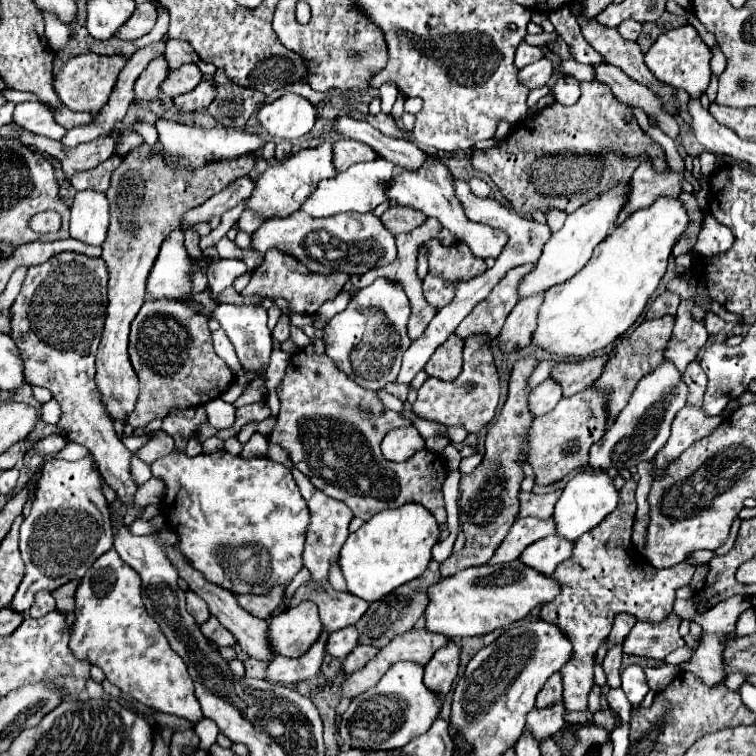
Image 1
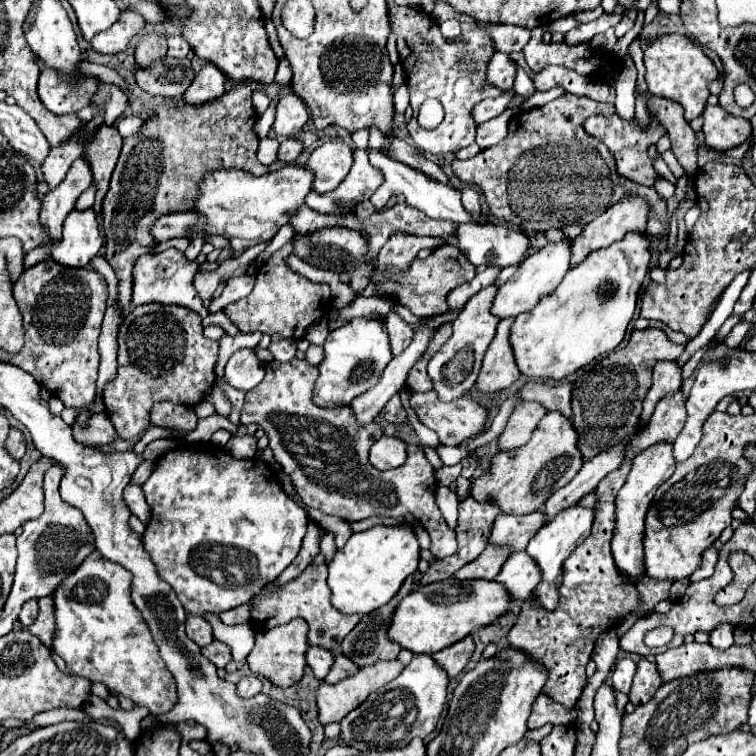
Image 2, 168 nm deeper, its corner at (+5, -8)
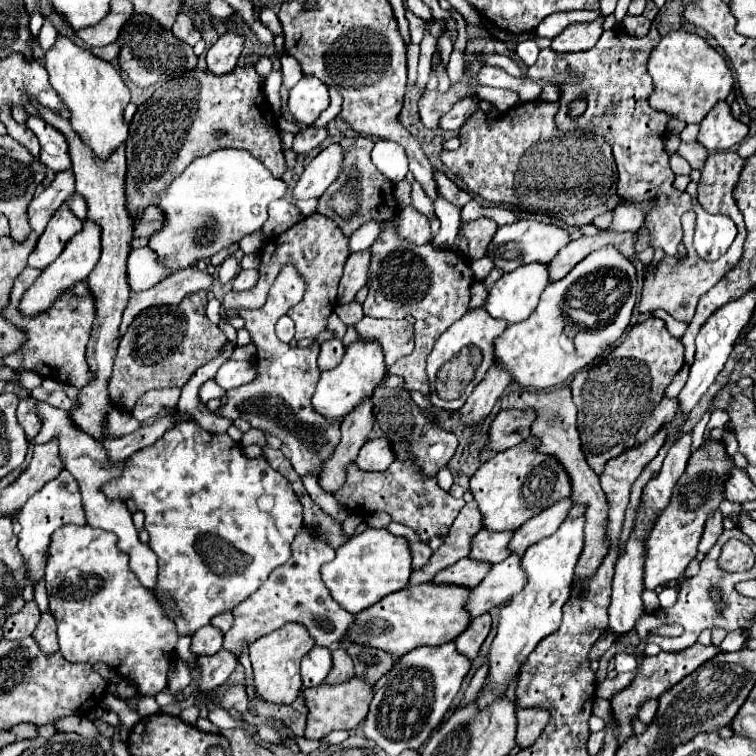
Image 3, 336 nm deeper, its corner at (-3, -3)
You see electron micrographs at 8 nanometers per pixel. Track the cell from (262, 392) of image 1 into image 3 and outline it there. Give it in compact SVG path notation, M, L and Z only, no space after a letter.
M209 379L209 381L205 381L203 387L199 389L199 395L201 395L201 401L207 403L209 399L221 399L221 397L225 395L225 391L223 391L221 387L217 387L217 383L215 383L213 379Z

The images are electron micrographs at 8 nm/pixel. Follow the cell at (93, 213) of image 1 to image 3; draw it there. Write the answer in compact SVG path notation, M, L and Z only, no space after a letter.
M85 221L83 231L77 233L73 239L69 239L63 253L49 267L45 267L41 271L39 279L25 291L25 295L23 295L21 303L19 303L19 313L27 315L27 317L39 317L41 313L45 313L57 301L57 297L61 297L69 289L73 289L75 283L87 279L87 275L97 265L99 253L101 253L101 229L93 221Z

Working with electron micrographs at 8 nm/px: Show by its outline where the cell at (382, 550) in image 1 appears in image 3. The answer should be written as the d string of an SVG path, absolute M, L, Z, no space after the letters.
M367 527L363 533L353 535L345 545L335 549L335 559L321 567L321 579L329 589L331 597L349 613L375 605L385 595L403 589L411 575L411 553L403 537L391 535L387 529Z

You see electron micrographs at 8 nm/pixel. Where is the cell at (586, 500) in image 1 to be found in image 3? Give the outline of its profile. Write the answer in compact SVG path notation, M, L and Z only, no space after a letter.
M583 517L565 521L557 529L557 533L535 543L521 557L521 569L525 571L527 583L517 595L513 595L513 599L509 599L501 607L497 635L487 653L489 671L485 677L485 687L481 689L479 699L475 701L477 709L483 709L491 705L495 699L499 699L507 691L509 683L519 675L521 667L525 665L525 659L537 647L537 643L543 637L557 631L557 627L561 625L561 609L569 601L573 585L573 569L583 549L583 525L585 525Z

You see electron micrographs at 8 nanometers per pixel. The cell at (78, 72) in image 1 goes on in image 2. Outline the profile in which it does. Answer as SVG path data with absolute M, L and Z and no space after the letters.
M45 66L41 68L39 98L53 114L73 114L85 106L91 106L97 88L97 76L79 76L69 82L67 78L61 78L59 72L53 72Z

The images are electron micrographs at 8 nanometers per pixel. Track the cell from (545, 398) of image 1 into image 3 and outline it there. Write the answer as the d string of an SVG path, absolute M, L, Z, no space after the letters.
M517 409L499 411L497 417L489 425L485 449L501 453L501 451L525 441L529 437L531 421L533 421L531 411L517 411Z

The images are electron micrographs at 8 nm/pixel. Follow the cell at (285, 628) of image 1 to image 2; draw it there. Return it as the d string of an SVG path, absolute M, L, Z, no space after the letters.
M291 620L289 624L271 628L267 632L259 632L255 646L247 656L249 668L255 674L271 680L279 688L293 686L295 682L299 682L303 678L305 668L307 668L307 664L305 664L305 652L309 648L307 634L309 634L309 624L305 624L305 620Z

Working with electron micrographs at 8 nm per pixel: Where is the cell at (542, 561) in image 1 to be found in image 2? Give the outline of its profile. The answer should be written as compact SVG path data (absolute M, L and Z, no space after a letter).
M517 552L509 556L495 580L505 584L515 600L525 600L537 586L537 580L541 580L541 572L537 572L527 552Z

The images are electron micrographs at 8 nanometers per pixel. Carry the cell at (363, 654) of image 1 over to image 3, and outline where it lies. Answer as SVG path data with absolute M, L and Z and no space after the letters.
M339 647L331 655L333 655L333 667L331 667L325 683L343 683L343 681L349 681L355 675L355 671L353 671L353 661L347 655L347 651Z

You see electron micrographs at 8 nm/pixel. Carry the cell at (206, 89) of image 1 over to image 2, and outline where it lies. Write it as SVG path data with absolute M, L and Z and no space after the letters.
M207 62L203 70L197 74L197 78L193 80L193 84L189 86L189 90L181 96L181 100L185 104L201 106L213 102L221 94L225 94L225 76L213 64Z

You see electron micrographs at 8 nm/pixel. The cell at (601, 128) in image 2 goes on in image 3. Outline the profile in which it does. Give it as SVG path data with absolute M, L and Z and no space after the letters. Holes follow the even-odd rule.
M652 21L651 33L647 37L631 37L621 27L611 31L603 31L601 39L595 47L579 53L555 53L549 49L539 51L539 59L533 67L527 69L527 77L533 81L551 79L559 71L573 71L583 75L579 85L561 83L559 85L559 111L557 111L557 129L559 131L573 131L573 129L587 129L591 133L601 135L613 149L613 157L617 163L617 195L627 203L641 203L649 199L657 199L651 207L649 215L645 217L645 227L649 231L649 243L653 249L663 249L665 255L679 257L679 243L683 239L681 229L681 215L685 211L697 213L697 253L703 259L717 259L721 257L737 235L735 223L725 215L711 215L707 213L687 191L677 191L673 187L675 173L669 167L669 153L665 151L665 127L671 119L663 115L663 111L655 111L649 107L647 97L653 91L651 77L647 75L647 59L651 49L659 43L659 31L655 21ZM583 93L587 97L587 111L577 117L567 117L567 105Z

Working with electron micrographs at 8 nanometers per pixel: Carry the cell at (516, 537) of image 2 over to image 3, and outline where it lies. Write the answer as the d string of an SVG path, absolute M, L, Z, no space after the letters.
M481 529L477 535L473 535L473 543L471 543L471 551L469 551L469 559L475 561L483 561L489 565L501 563L503 559L507 559L511 553L507 549L509 537L513 537L511 531L503 531L503 533L493 533L487 529Z

